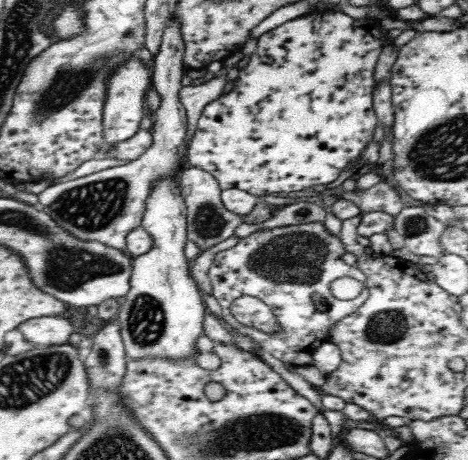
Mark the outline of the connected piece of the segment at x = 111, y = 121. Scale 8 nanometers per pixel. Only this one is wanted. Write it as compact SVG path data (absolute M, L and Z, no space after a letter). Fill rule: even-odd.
M134 57L109 81L109 88L107 88L108 98L102 119L106 150L115 150L117 144L133 138L140 129L141 118L146 114L146 94L149 92L149 84L152 81L151 72L149 71L147 66L143 66L140 60Z

